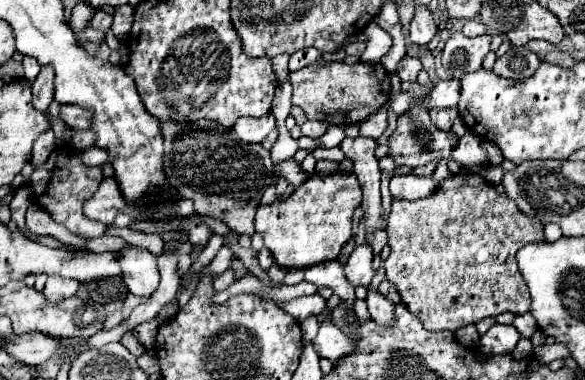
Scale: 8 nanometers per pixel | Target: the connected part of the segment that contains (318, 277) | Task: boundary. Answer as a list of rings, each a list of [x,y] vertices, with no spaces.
[[[321,262],[305,270],[305,280],[313,282],[317,286],[329,286],[347,306],[347,320],[357,322],[355,318],[355,290],[353,286],[345,280],[343,266],[339,262]]]

